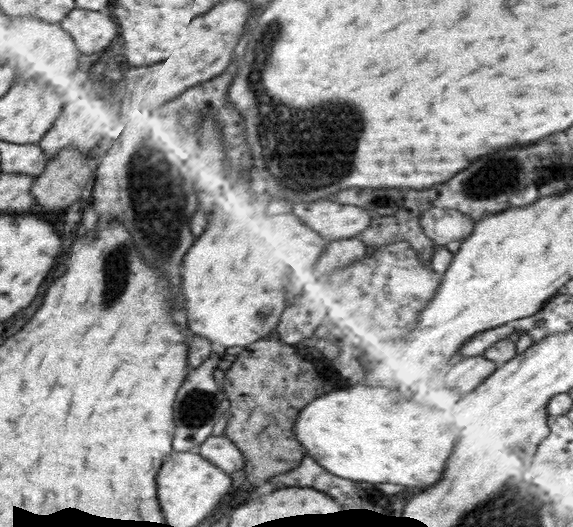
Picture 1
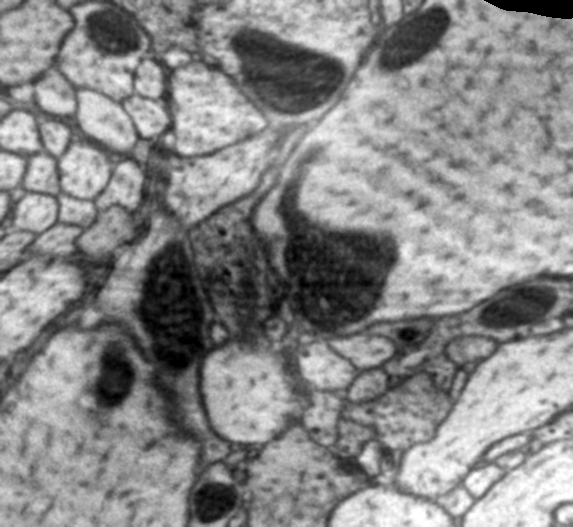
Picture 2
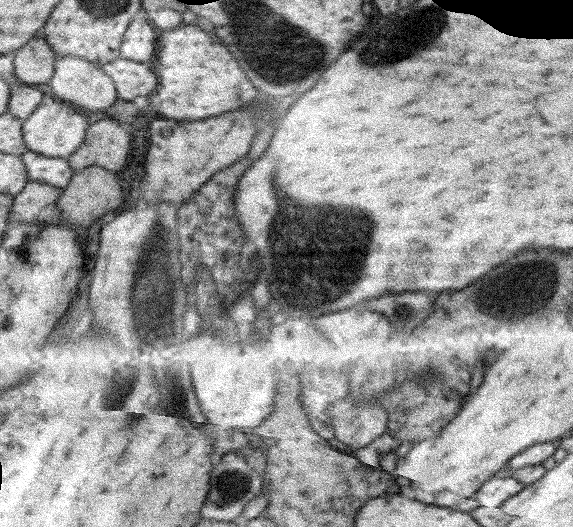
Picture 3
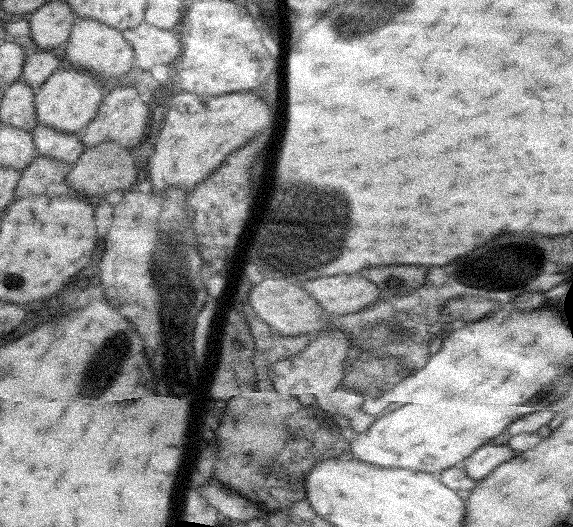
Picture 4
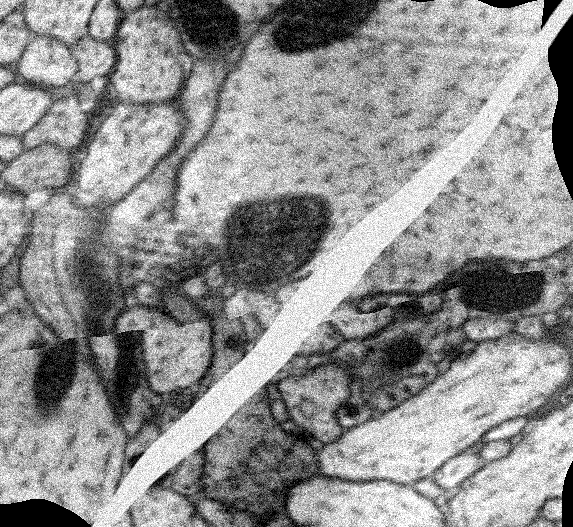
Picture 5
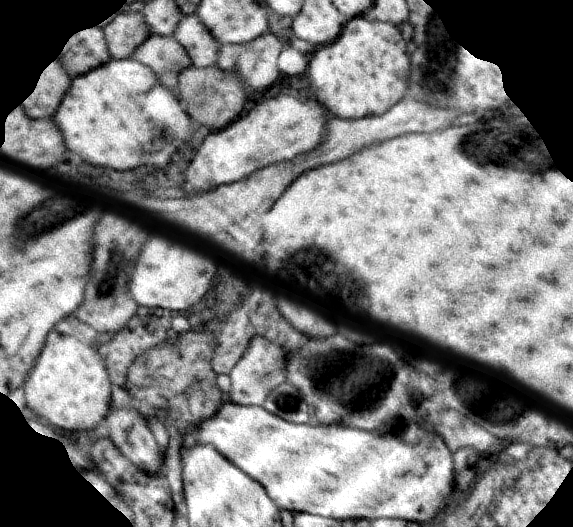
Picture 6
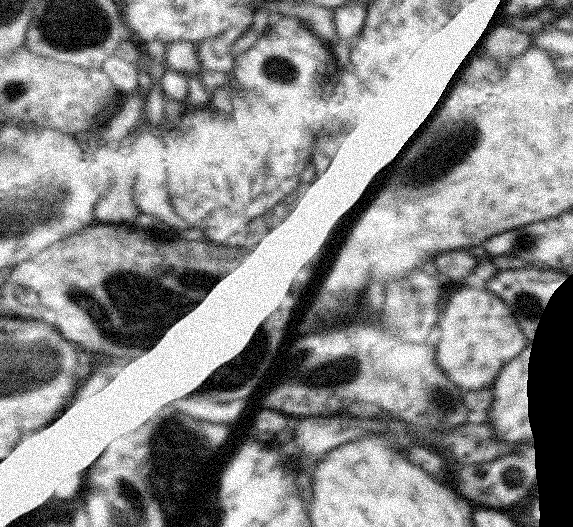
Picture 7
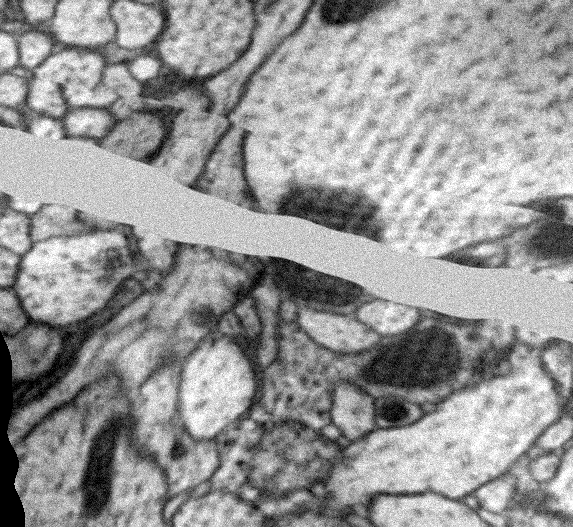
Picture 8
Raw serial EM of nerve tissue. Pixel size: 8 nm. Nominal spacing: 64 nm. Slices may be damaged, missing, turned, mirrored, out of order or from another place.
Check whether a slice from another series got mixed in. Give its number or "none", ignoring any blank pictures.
7

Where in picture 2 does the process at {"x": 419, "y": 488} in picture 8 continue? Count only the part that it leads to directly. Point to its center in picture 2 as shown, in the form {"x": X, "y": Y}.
{"x": 525, "y": 383}

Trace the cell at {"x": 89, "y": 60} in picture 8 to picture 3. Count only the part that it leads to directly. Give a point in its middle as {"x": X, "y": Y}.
{"x": 55, "y": 130}

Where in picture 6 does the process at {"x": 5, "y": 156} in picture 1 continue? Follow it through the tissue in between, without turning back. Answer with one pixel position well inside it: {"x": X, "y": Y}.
{"x": 202, "y": 48}

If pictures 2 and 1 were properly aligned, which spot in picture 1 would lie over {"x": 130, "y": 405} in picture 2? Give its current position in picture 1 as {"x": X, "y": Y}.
{"x": 121, "y": 313}

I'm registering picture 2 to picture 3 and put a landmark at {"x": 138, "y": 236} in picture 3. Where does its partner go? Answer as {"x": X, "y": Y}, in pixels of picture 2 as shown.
{"x": 150, "y": 263}

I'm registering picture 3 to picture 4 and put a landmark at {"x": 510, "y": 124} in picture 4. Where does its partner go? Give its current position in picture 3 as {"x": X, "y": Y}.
{"x": 528, "y": 148}

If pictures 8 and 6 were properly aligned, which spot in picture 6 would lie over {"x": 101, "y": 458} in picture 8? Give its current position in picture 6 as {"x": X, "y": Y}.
{"x": 43, "y": 217}

